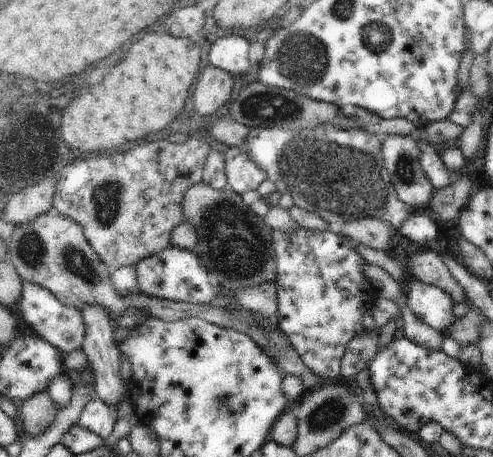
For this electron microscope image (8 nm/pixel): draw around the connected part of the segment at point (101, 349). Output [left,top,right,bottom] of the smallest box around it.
[82,307,126,409]

